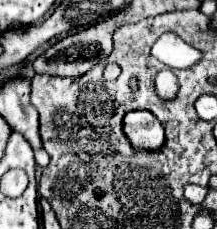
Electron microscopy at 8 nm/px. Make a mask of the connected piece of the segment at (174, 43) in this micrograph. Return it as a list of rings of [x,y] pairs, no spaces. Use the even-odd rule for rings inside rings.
[[[165,33],[161,35],[153,49],[151,49],[151,55],[155,59],[159,59],[161,63],[165,63],[167,67],[171,69],[185,69],[185,67],[191,67],[193,63],[199,61],[201,53],[197,49],[193,49],[191,45],[183,43],[181,39],[177,41],[179,37],[175,33]]]

